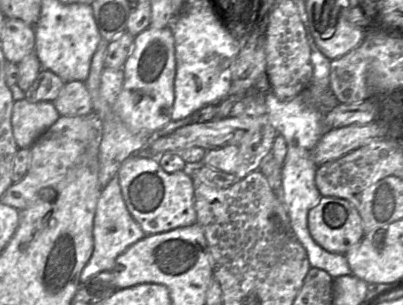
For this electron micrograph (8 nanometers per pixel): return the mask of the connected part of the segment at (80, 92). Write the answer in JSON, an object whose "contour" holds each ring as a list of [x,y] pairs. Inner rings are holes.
{"contour":[[[66,82],[52,102],[61,116],[93,116],[90,93],[84,82]]]}

